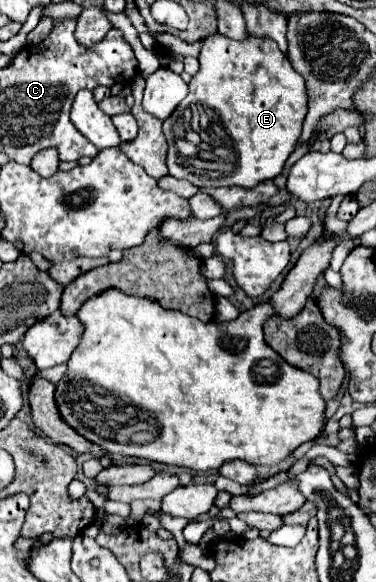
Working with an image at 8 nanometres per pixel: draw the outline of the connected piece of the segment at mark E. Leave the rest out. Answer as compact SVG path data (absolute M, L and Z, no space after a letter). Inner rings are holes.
M220 34L208 36L202 40L198 60L200 70L190 80L188 96L178 104L172 116L164 120L170 176L184 178L198 188L240 186L246 190L280 176L300 140L308 110L304 78L296 74L272 40L256 40L256 36L240 42ZM196 104L208 106L218 114L218 140L214 146L204 142L198 142L194 148L188 142L180 146L182 134L174 130L174 126L184 110Z

